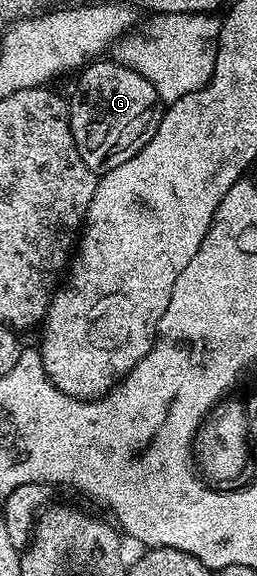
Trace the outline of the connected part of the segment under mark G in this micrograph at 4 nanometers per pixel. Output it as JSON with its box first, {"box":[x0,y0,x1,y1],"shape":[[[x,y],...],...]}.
{"box":[68,59,160,175],"shape":[[[116,59],[106,60],[89,62],[77,74],[78,86],[68,97],[70,126],[80,159],[99,175],[128,163],[152,139],[160,120],[160,100],[152,83]]]}

